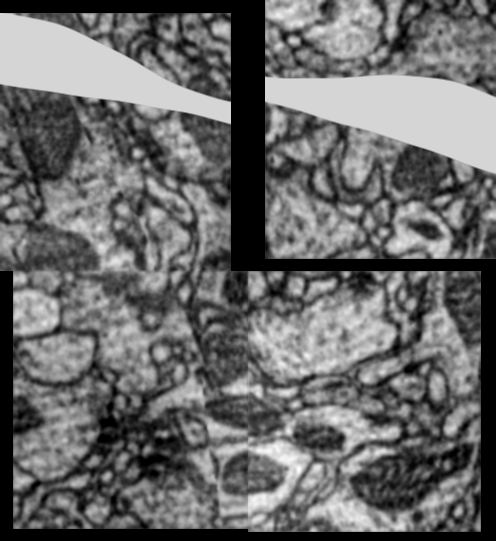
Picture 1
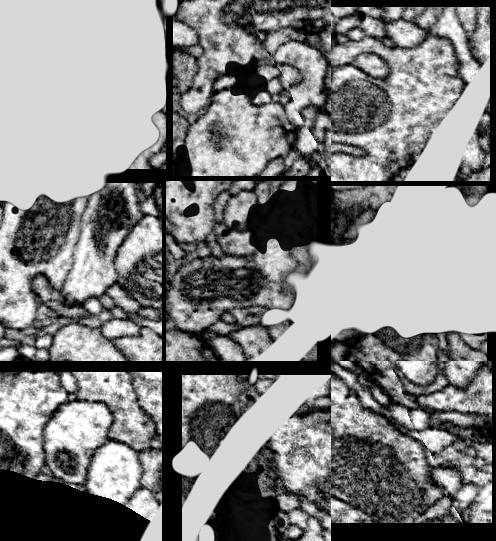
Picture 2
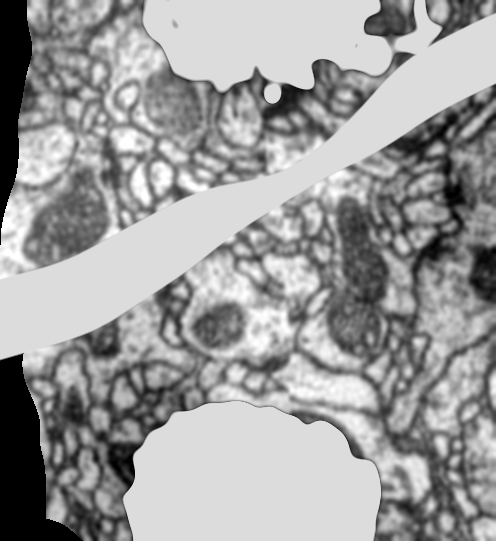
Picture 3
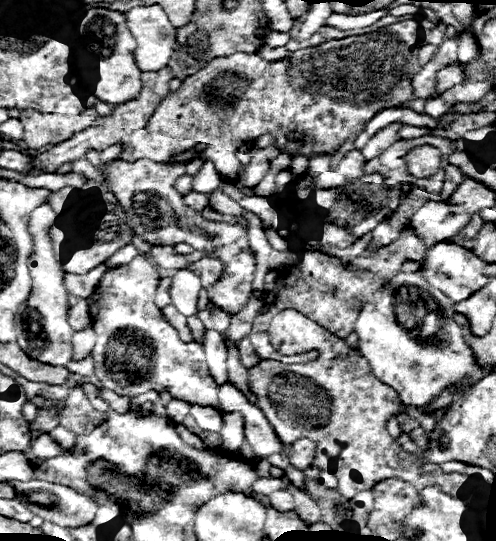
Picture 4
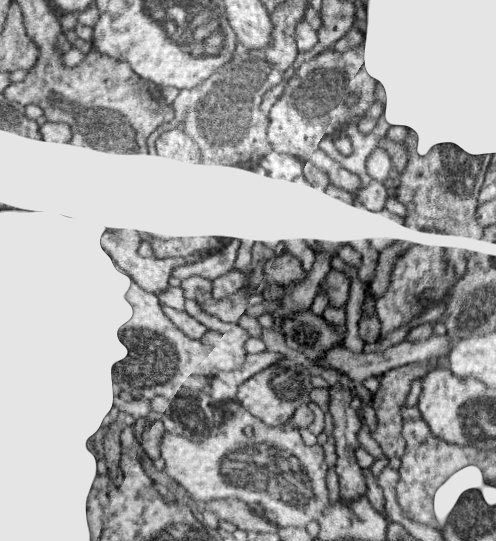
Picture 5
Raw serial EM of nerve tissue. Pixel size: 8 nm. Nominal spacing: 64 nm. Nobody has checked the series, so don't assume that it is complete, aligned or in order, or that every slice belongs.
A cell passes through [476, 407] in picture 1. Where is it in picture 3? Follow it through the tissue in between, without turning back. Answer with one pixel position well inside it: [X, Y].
[101, 417]

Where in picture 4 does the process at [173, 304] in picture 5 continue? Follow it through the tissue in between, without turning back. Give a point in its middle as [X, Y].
[214, 349]

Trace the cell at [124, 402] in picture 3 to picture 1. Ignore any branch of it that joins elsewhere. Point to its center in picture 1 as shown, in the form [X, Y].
[436, 387]

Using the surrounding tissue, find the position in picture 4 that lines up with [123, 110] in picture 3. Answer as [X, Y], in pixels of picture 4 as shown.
[287, 448]

